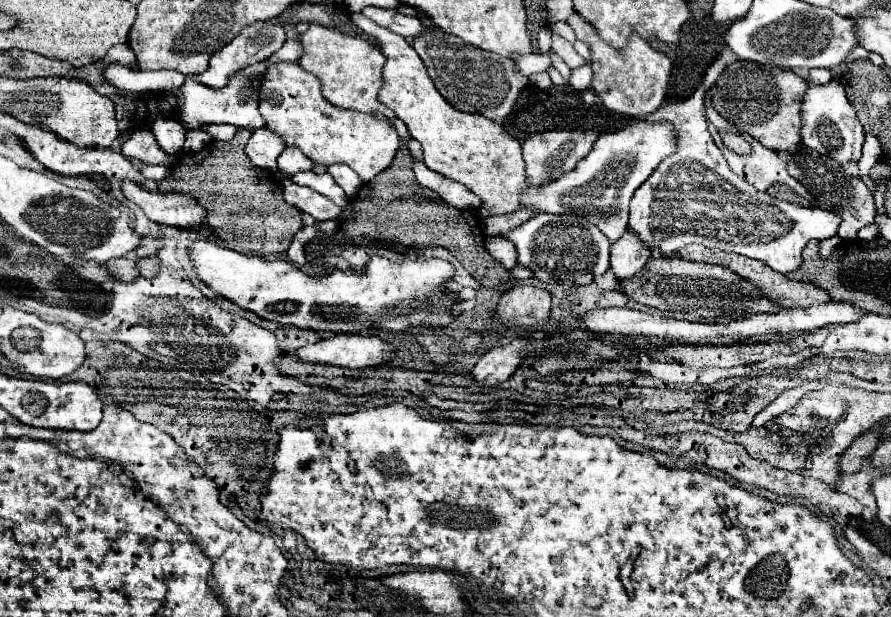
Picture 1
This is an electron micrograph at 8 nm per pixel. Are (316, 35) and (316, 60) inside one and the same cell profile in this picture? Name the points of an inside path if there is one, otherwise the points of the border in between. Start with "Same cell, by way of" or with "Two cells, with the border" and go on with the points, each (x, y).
Same cell, by way of (321, 48)

